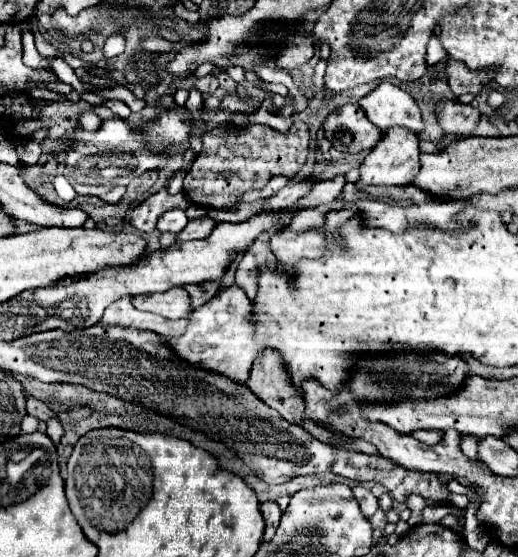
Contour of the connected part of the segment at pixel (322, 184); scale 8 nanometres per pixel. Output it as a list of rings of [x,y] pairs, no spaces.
[[[319,181],[311,189],[311,193],[305,195],[303,199],[299,199],[297,205],[293,205],[293,207],[305,207],[305,205],[313,205],[313,203],[331,203],[333,197],[339,195],[339,191],[341,191],[341,185],[337,187],[333,181]]]

